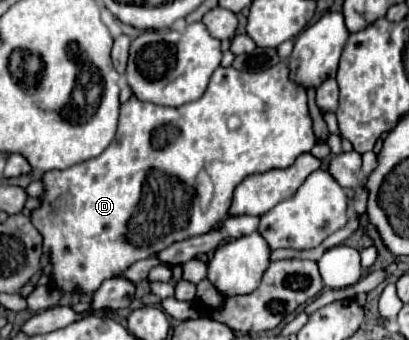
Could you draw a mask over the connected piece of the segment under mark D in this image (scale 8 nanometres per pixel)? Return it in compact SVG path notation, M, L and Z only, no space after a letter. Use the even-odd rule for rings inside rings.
M280 61L280 65L274 65L272 69L266 69L264 73L246 73L246 71L236 71L234 67L218 67L210 77L206 93L198 101L192 101L192 103L186 103L180 107L162 107L162 105L154 105L154 103L144 103L132 95L120 107L120 121L118 121L116 137L102 155L92 157L88 161L82 161L80 165L68 167L64 171L48 171L42 175L44 191L40 195L40 207L36 207L30 213L30 221L38 229L38 233L42 235L42 251L50 255L50 263L52 263L50 279L56 281L64 293L80 293L80 295L94 293L102 285L102 281L112 279L112 277L120 277L132 263L146 259L146 257L152 257L176 241L208 233L218 221L222 221L228 215L234 189L236 189L236 185L240 185L242 179L246 179L250 173L264 173L264 171L276 169L276 167L286 169L296 161L298 155L310 151L314 145L316 145L316 137L312 131L312 119L308 115L306 89L300 85L292 85L292 81L288 81L288 65L282 61ZM154 133L160 133L166 137L166 143L164 143L166 149L154 145Z

